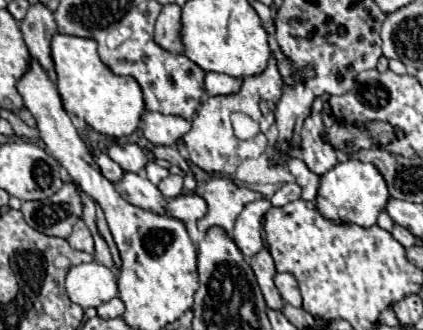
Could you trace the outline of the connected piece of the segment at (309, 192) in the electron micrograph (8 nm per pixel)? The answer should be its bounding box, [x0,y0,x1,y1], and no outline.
[287,158,319,200]

